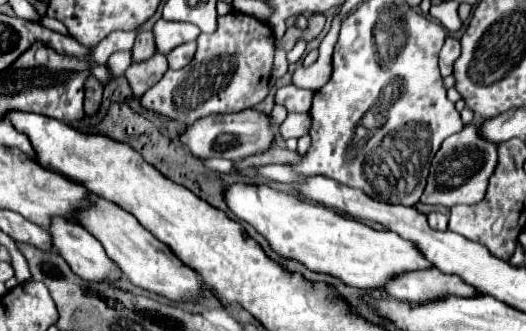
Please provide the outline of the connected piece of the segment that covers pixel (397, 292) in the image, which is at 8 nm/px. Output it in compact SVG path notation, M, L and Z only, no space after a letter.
M439 269L411 271L399 275L387 283L387 293L393 299L405 299L409 303L427 303L437 297L477 297L479 291L463 283L457 275L445 275Z

